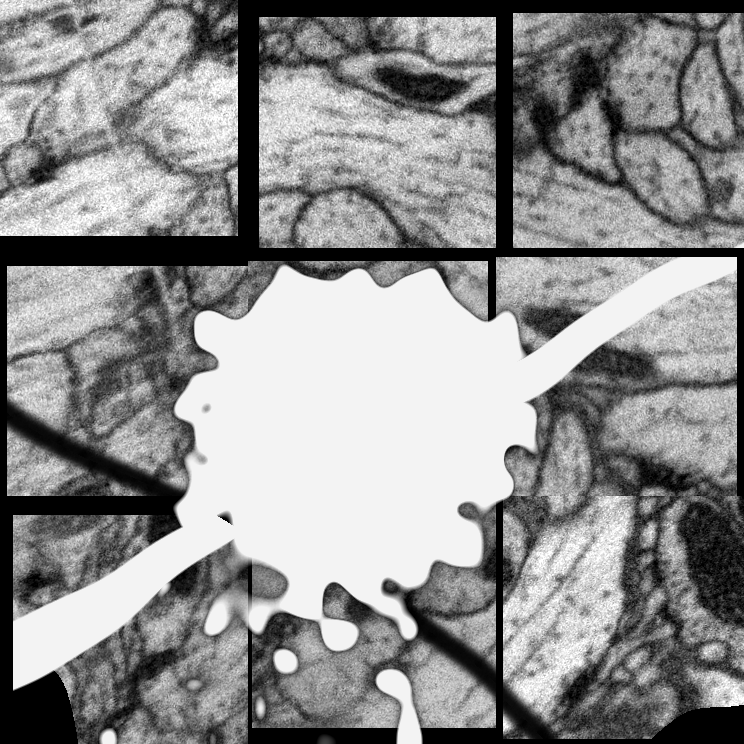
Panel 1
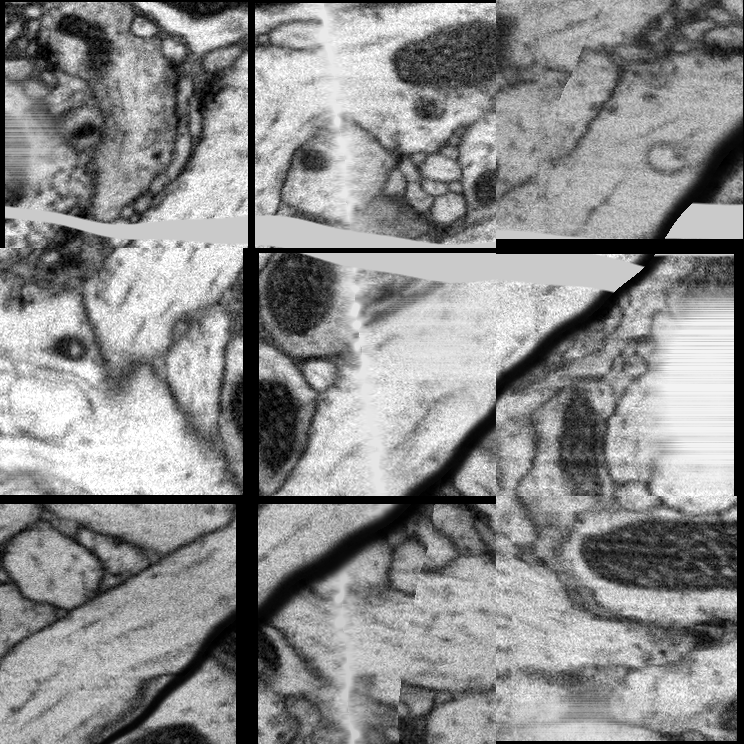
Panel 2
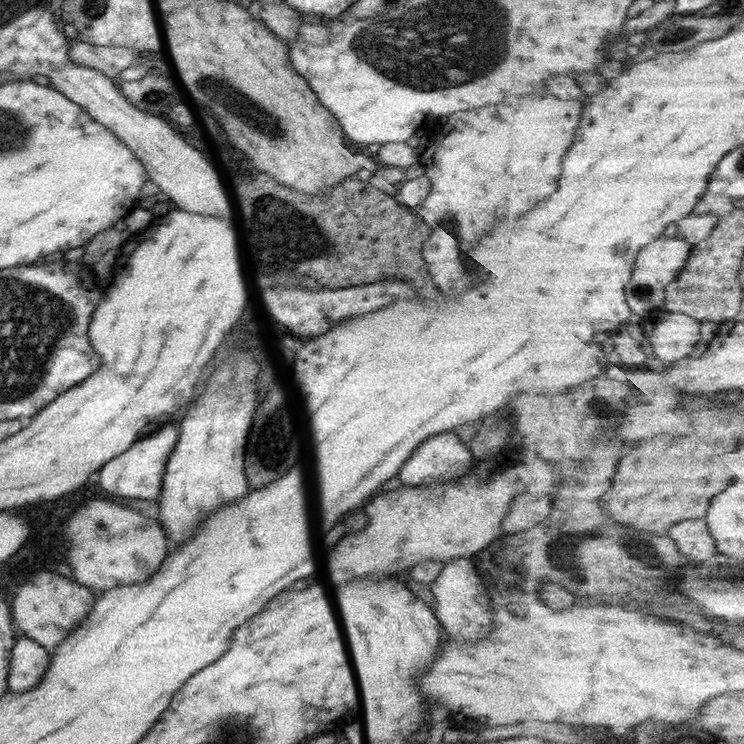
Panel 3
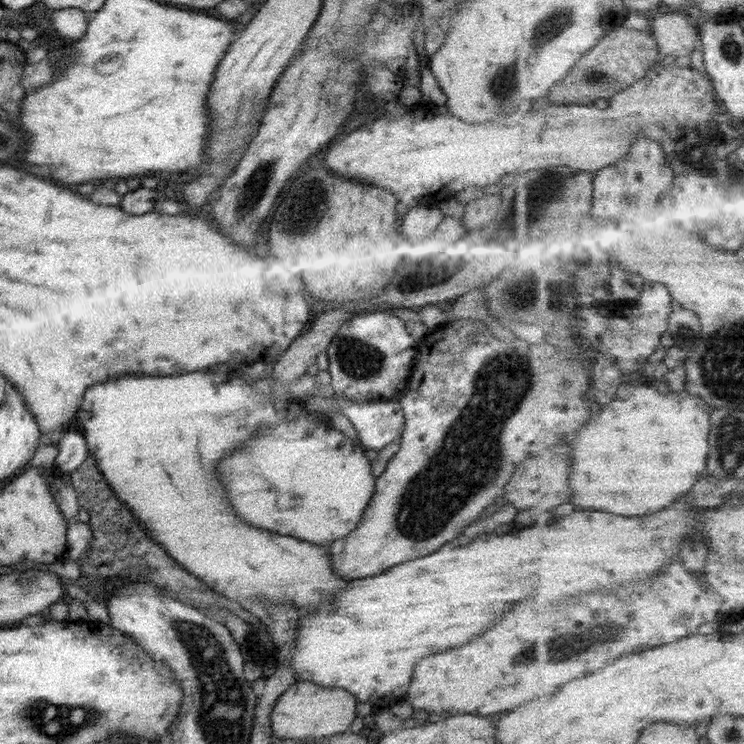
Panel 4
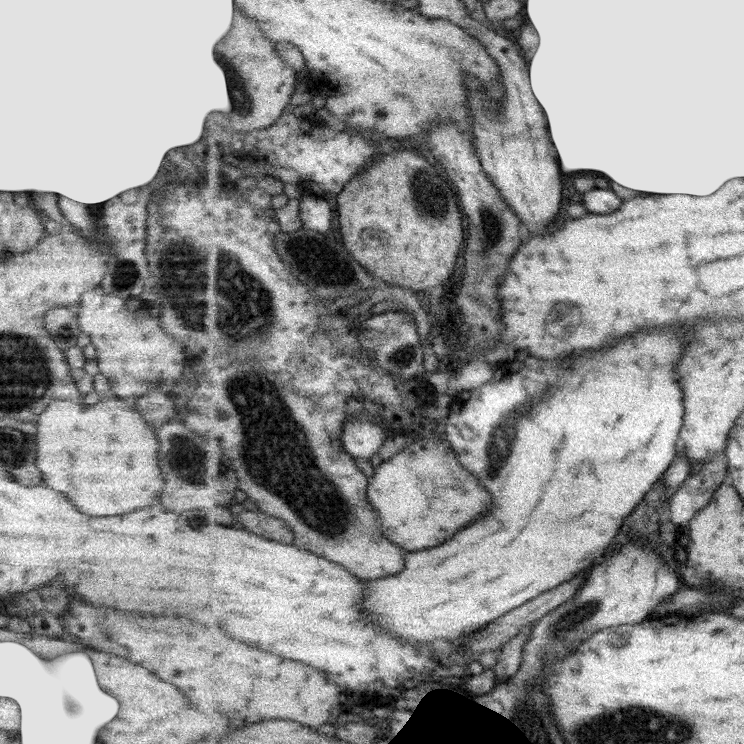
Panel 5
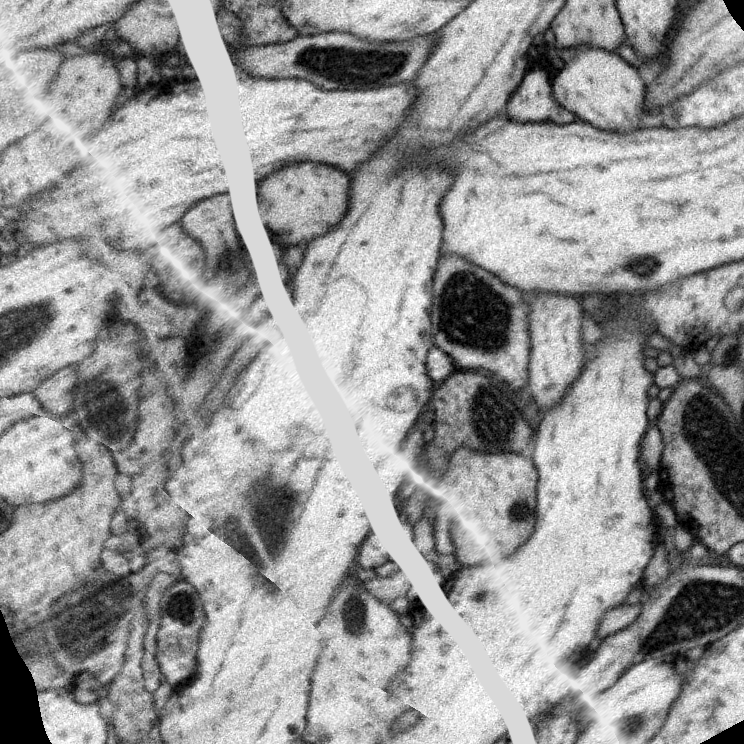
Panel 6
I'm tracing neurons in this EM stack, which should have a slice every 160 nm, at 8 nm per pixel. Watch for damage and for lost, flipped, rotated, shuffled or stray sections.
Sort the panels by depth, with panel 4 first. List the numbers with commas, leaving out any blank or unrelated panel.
4, 5, 1, 6, 2, 3

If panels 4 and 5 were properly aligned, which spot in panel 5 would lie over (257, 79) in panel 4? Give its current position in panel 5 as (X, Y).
(476, 77)

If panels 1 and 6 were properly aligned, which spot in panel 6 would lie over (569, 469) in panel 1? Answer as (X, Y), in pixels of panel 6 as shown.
(567, 371)

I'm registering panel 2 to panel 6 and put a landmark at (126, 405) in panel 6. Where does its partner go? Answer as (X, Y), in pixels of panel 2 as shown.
(559, 443)

